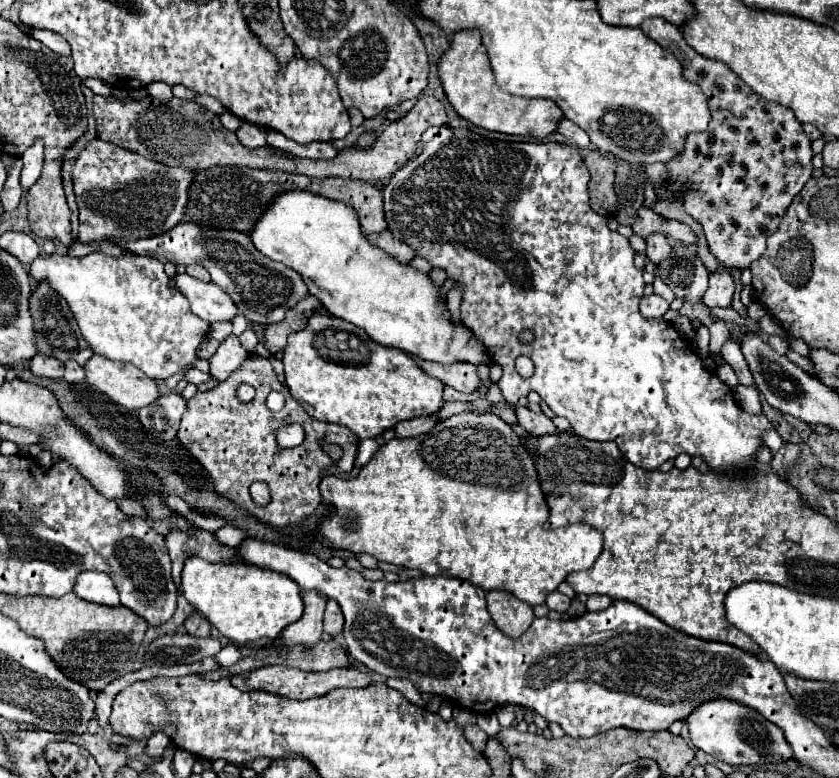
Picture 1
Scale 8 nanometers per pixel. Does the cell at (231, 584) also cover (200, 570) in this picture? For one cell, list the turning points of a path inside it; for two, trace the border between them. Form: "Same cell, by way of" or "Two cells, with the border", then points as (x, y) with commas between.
Same cell, by way of (216, 581)

